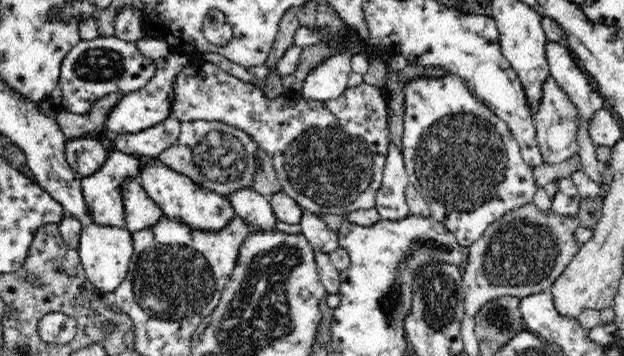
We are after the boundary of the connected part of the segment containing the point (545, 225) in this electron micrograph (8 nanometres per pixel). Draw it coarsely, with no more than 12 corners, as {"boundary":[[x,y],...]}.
{"boundary":[[527,202],[469,246],[464,313],[553,286],[578,217]]}

